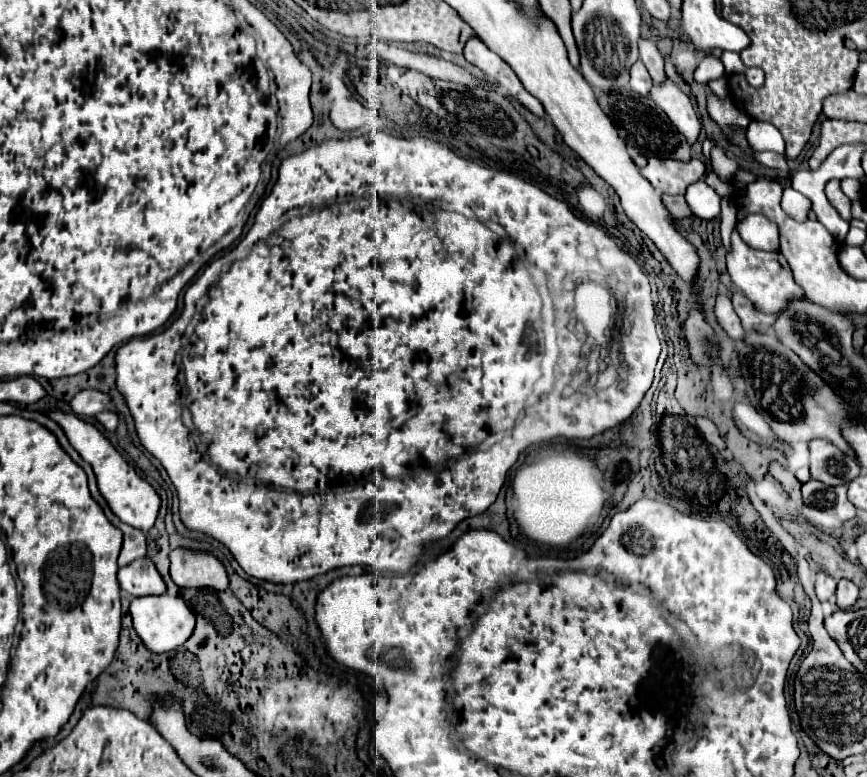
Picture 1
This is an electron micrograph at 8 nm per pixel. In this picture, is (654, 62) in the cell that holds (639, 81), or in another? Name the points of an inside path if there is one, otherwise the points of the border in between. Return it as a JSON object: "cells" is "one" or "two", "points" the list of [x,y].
{"cells":"two","points":[[639,58],[642,60],[642,63],[644,63],[644,65],[646,66],[649,76],[652,78],[653,86]]}

